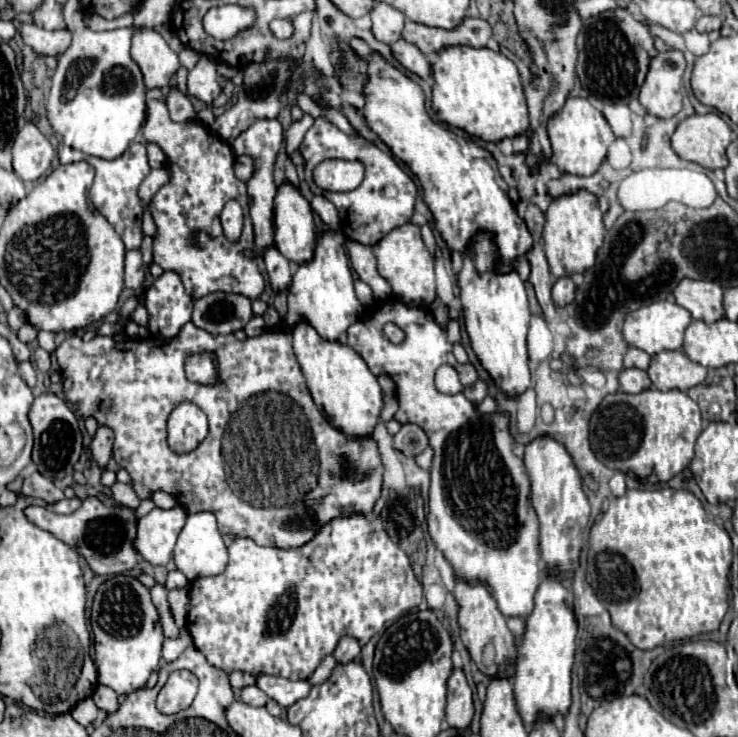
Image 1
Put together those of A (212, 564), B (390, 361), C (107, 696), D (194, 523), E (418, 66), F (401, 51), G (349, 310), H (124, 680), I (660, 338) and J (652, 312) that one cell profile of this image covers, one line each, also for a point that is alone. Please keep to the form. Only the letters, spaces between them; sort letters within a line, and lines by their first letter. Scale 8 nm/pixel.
A D
B
C
E F
G
H
I J

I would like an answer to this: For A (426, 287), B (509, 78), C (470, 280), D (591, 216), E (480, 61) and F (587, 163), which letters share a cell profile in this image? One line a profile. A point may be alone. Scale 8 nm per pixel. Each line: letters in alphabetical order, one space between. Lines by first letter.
A
B E
C
D
F

